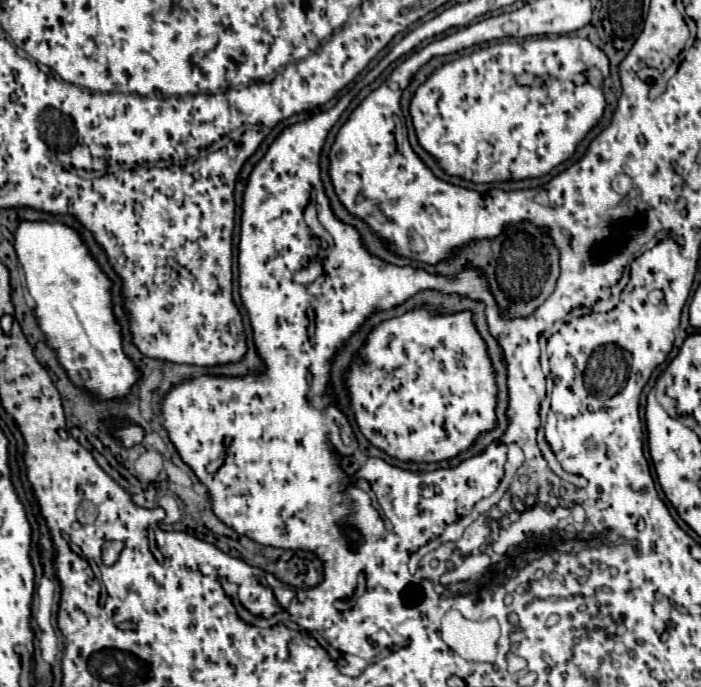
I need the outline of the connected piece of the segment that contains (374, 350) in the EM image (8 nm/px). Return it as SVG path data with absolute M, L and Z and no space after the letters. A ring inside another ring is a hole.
M413 308L401 316L389 318L381 324L377 324L369 334L367 340L361 346L363 356L367 358L367 362L355 370L347 370L345 374L345 388L347 388L347 396L349 396L349 406L355 414L355 422L361 430L361 434L369 440L371 446L387 452L391 458L397 458L401 462L441 462L441 460L449 460L459 456L461 452L465 452L469 446L473 446L473 442L477 440L477 436L491 432L497 428L497 414L495 414L495 406L497 406L497 380L495 380L495 368L491 364L491 358L487 354L487 344L481 338L481 334L475 328L473 322L473 314L471 312L455 312L455 314L439 314L439 312L431 312L431 310L423 310Z

